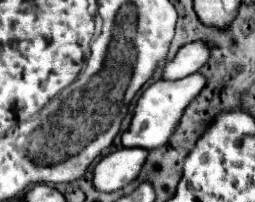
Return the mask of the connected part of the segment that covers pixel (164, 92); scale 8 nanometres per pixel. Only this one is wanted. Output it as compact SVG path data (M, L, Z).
M200 72L190 74L186 78L180 78L180 80L154 82L140 96L140 100L138 100L138 104L134 108L134 116L132 116L130 128L122 134L122 144L126 148L134 146L134 148L148 148L148 150L164 146L170 140L172 132L176 132L184 110L188 108L188 104L192 100L196 100L196 96L202 92L204 84L206 84L206 80L204 80L204 74L200 74Z

